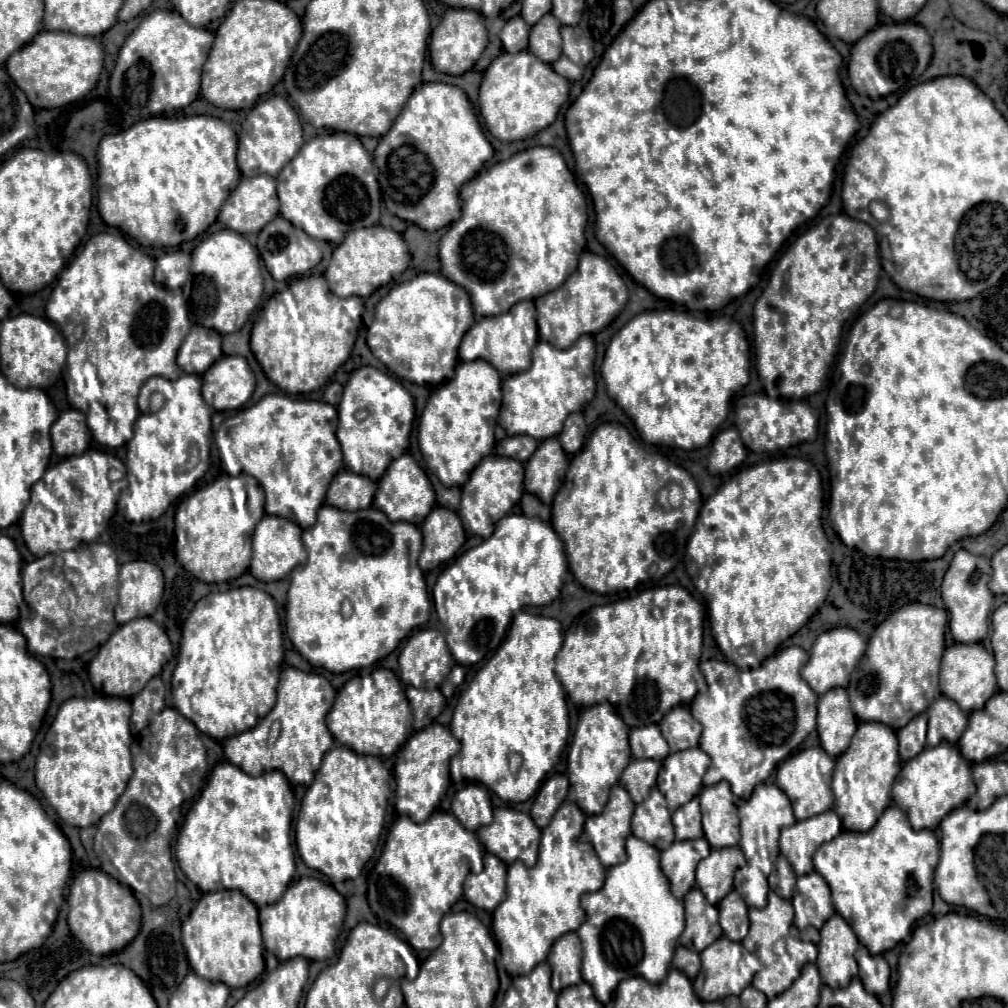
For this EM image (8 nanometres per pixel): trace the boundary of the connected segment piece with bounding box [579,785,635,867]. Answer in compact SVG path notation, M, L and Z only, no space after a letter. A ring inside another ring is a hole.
M615 785L609 793L605 811L585 819L580 841L593 845L603 867L613 867L625 861L625 839L631 835L631 815L635 803L629 799L629 793Z

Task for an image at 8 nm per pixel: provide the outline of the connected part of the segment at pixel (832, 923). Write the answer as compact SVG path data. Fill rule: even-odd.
M833 915L819 933L821 941L817 945L817 967L821 971L823 983L833 989L847 987L857 973L855 951L859 941L855 933L845 923L845 919L841 919L841 915Z

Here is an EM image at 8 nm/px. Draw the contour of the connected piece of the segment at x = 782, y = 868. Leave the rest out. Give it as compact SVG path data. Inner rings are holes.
M779 855L779 859L775 861L773 873L769 875L769 887L773 893L781 895L783 899L791 899L793 891L795 891L795 883L797 883L797 875L793 871L793 867L789 867L789 861Z

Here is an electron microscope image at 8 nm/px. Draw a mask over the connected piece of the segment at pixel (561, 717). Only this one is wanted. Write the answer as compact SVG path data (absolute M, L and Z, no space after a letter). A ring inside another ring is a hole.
M517 611L513 623L497 649L497 653L477 671L473 681L461 693L451 719L451 733L459 739L461 751L451 759L451 777L459 781L479 781L487 789L509 803L523 803L539 791L545 775L559 761L569 735L567 699L559 677L555 675L555 657L563 643L563 629L557 619L531 615L527 611ZM509 753L521 753L523 765L519 771L511 771Z

